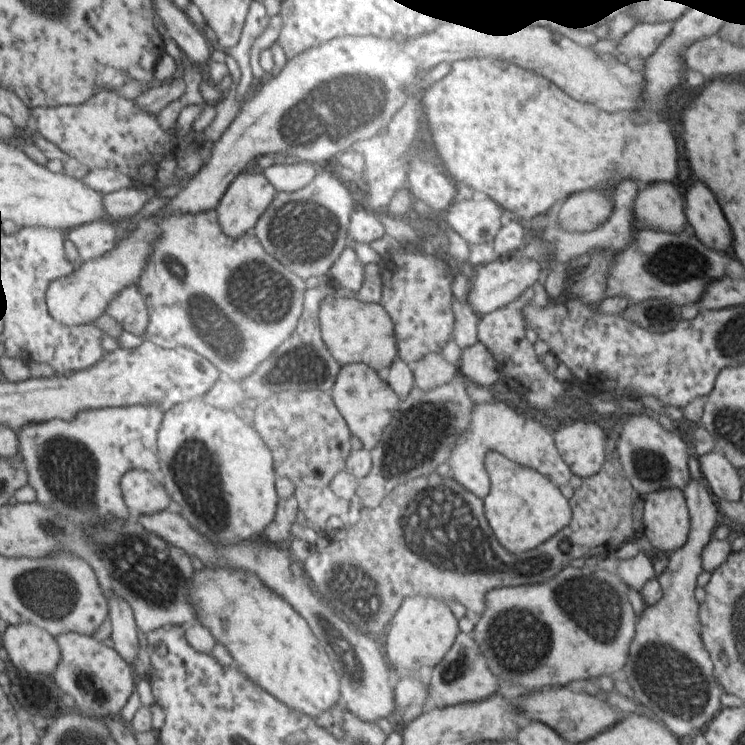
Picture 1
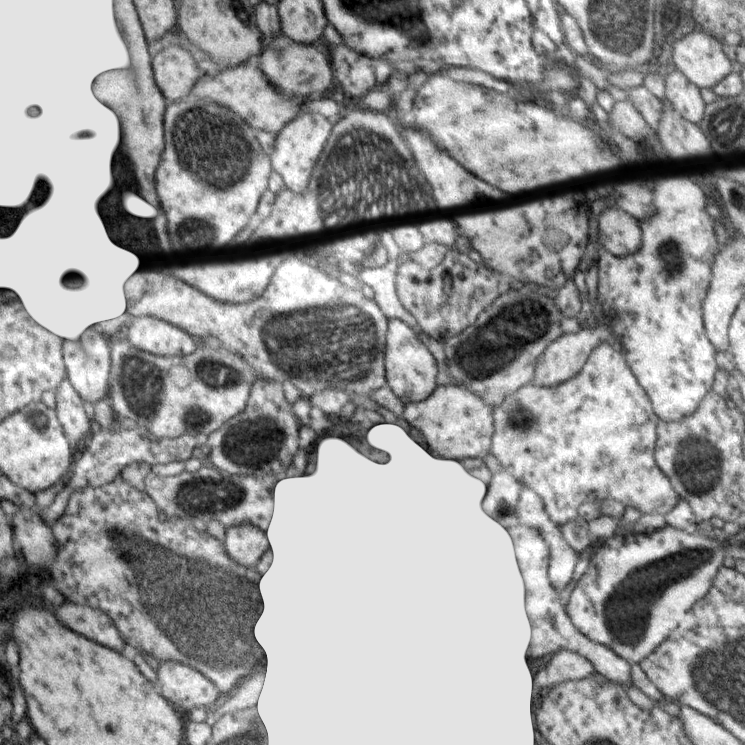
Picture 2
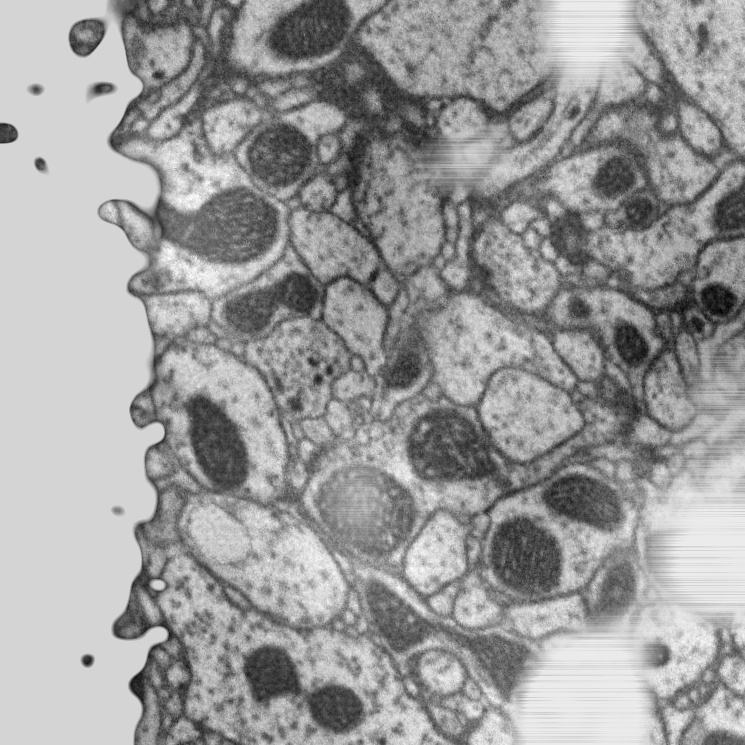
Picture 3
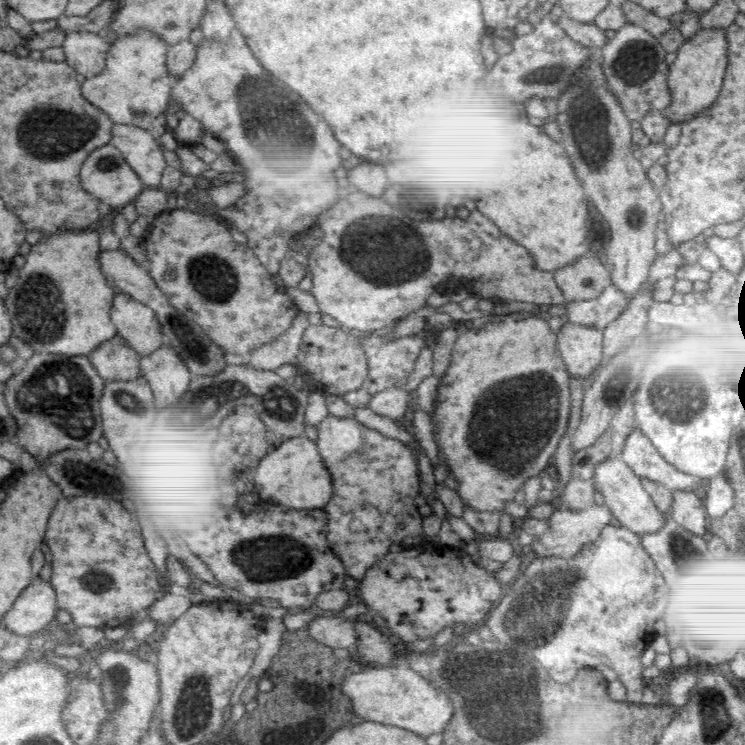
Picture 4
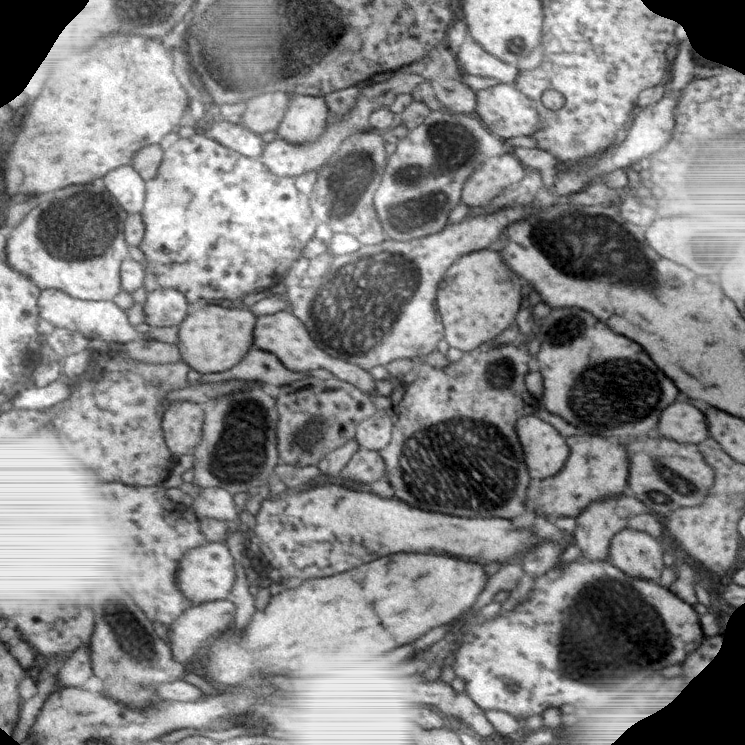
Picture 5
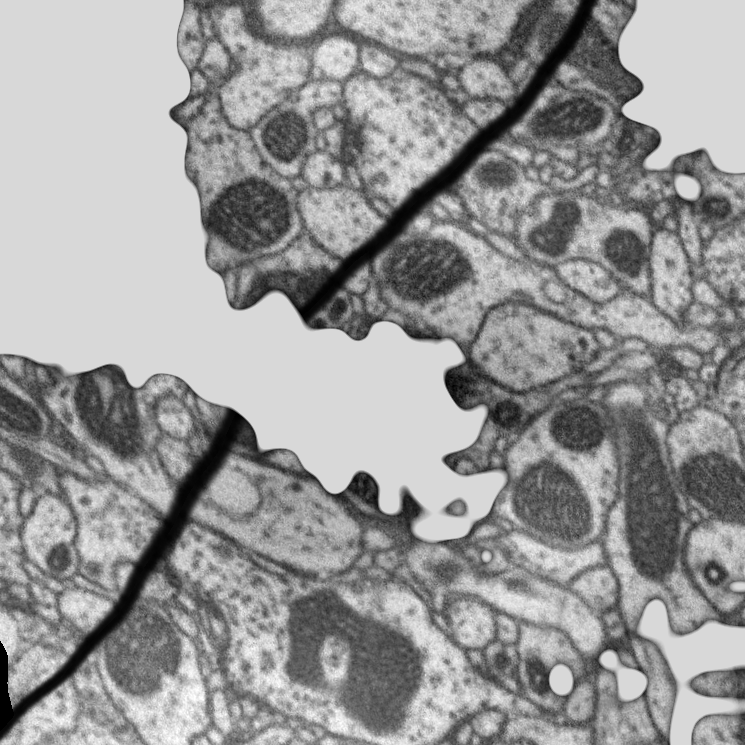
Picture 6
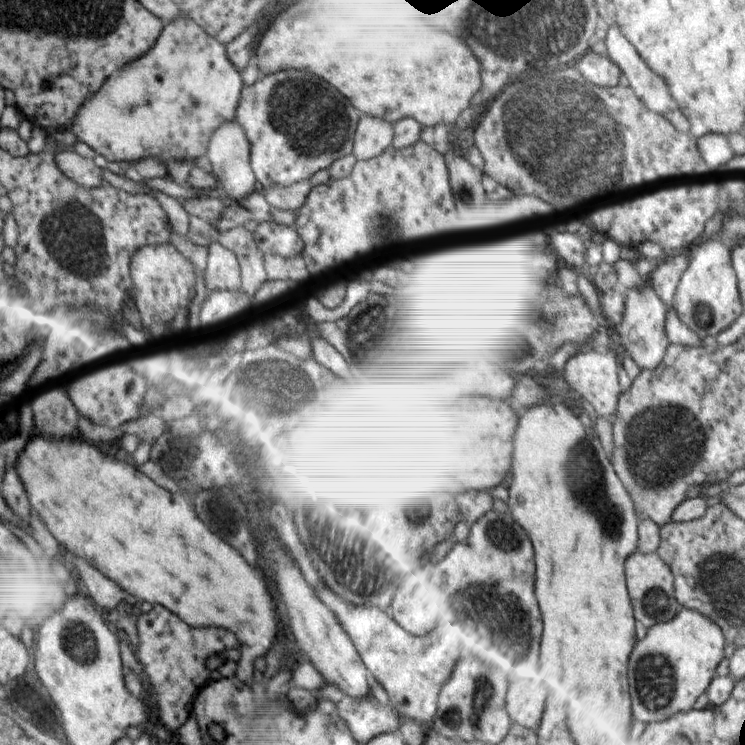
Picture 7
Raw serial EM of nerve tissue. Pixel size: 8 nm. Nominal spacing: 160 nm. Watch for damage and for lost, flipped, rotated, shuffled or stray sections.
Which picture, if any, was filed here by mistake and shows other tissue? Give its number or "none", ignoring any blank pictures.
4

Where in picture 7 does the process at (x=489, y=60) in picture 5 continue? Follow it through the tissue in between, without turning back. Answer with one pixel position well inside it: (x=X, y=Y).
(x=663, y=279)

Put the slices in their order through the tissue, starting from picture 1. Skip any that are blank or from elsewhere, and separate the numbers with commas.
1, 3, 6, 2, 5, 7

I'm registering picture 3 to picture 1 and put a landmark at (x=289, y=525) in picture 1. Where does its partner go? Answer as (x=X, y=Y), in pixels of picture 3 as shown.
(x=291, y=451)

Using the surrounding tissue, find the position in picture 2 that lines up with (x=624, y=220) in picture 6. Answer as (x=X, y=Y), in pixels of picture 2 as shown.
(x=132, y=401)

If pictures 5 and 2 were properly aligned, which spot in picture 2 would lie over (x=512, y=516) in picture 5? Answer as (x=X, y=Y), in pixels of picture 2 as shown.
(x=370, y=117)

